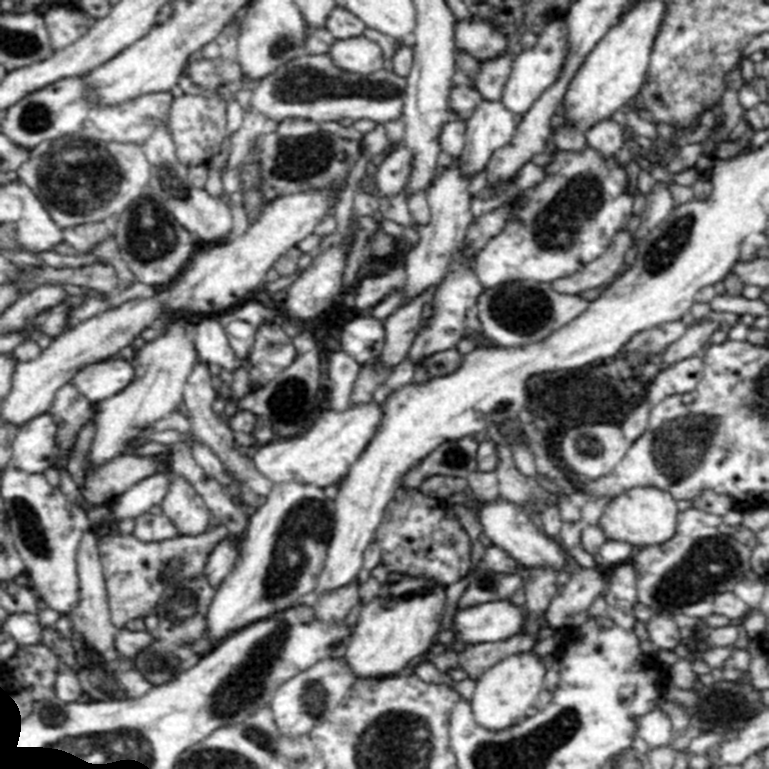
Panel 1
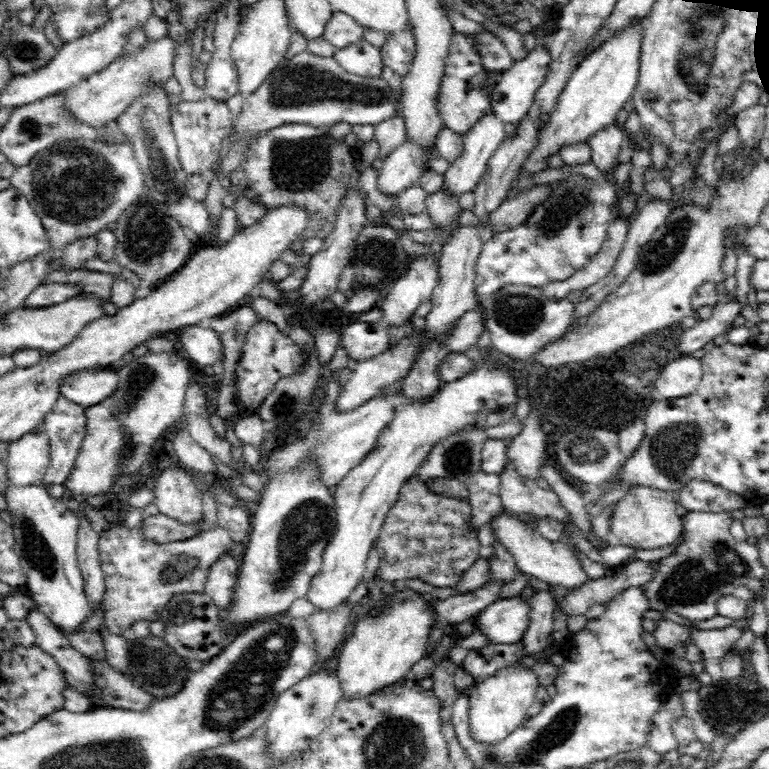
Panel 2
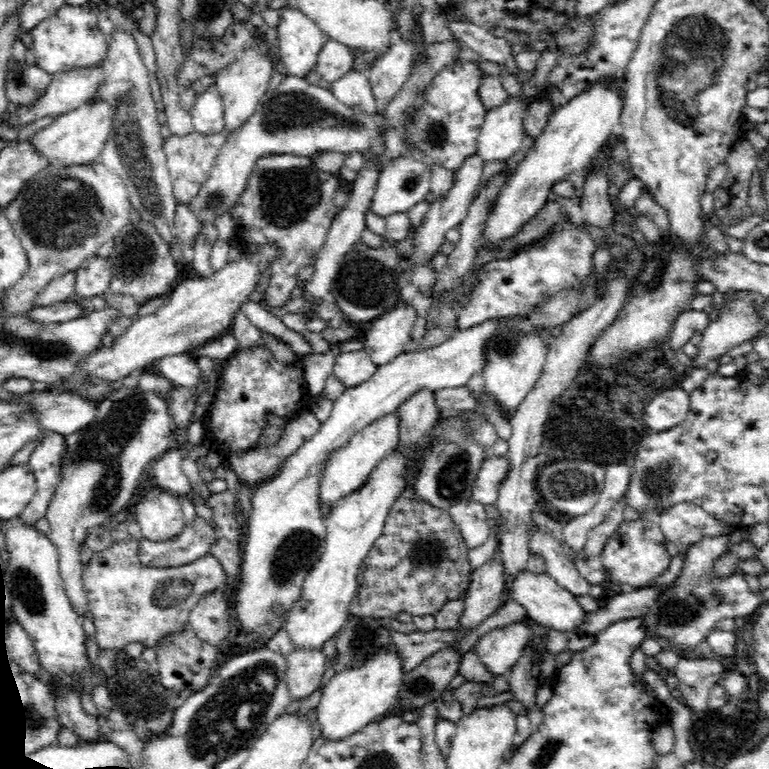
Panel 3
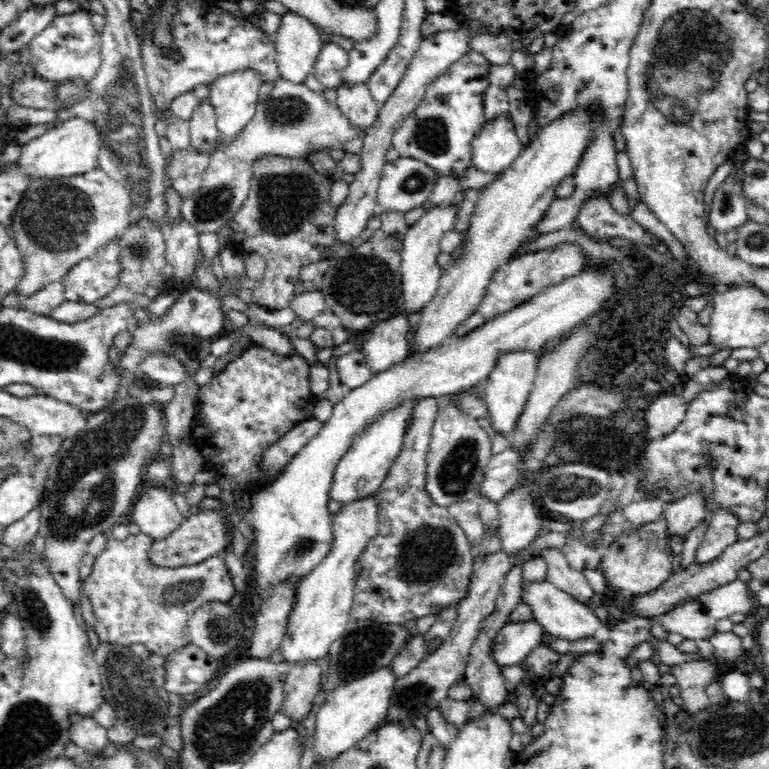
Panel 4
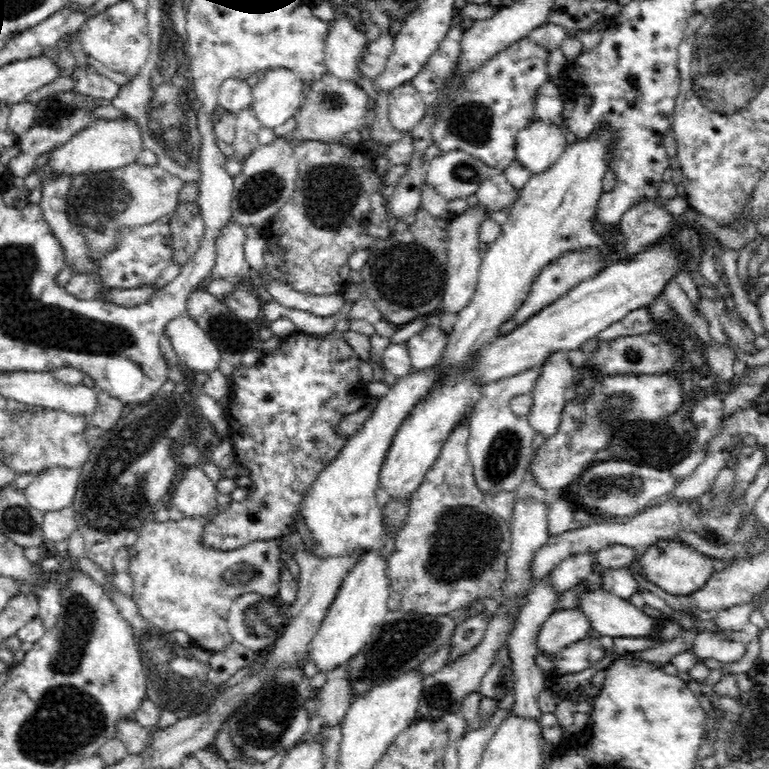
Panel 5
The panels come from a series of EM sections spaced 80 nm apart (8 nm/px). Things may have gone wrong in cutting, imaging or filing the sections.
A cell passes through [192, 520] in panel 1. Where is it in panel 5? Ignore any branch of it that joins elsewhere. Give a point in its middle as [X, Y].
[195, 497]

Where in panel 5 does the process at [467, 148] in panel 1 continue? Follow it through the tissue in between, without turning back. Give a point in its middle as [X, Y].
[464, 263]

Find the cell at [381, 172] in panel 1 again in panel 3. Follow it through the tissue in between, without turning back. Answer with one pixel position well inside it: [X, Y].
[407, 182]

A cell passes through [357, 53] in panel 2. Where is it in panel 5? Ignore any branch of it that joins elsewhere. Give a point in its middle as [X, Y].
[406, 106]

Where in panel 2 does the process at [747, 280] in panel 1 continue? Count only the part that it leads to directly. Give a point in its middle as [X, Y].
[768, 275]

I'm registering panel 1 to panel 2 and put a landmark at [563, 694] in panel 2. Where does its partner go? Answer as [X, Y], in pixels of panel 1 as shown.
[564, 692]

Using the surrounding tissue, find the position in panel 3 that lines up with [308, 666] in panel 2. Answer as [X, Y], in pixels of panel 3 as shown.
[292, 695]

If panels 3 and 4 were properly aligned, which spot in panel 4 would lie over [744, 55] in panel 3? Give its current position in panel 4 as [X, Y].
[740, 55]

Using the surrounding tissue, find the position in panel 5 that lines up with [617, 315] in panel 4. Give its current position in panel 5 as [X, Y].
[659, 310]

